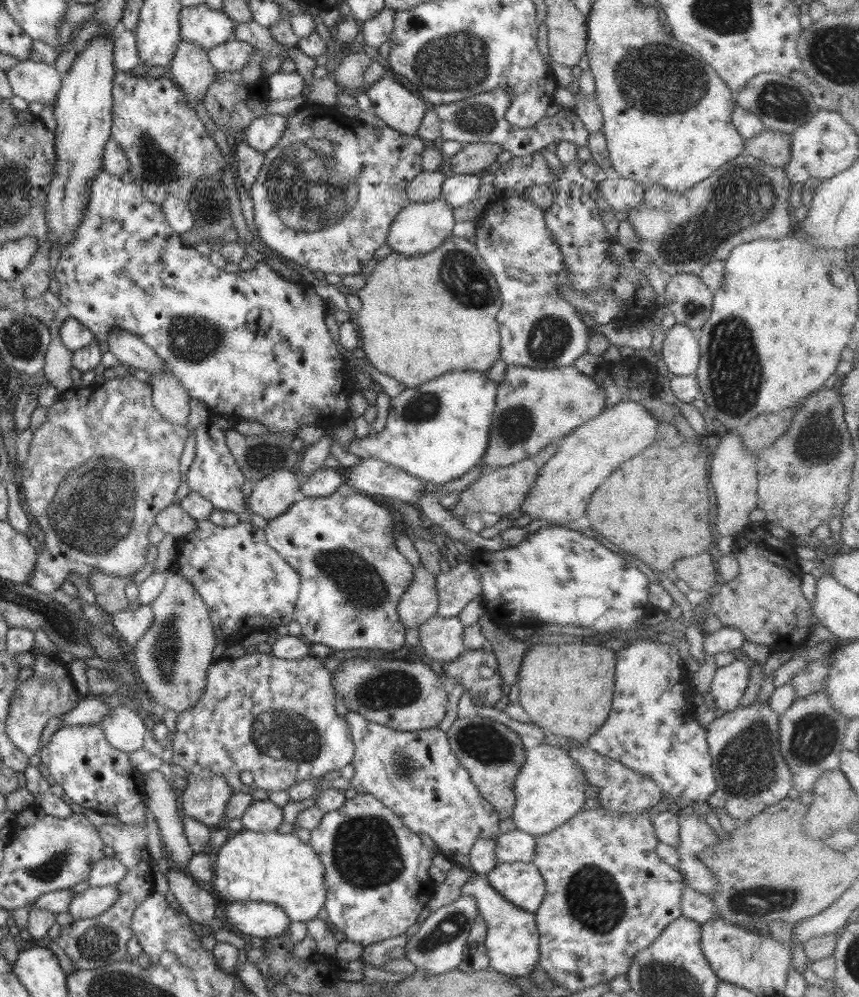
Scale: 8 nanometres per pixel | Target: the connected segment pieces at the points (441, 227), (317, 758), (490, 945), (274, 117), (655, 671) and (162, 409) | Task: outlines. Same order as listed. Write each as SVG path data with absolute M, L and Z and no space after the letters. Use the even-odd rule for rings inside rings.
M444 199L428 203L410 203L396 216L388 231L387 244L394 253L408 257L418 257L440 247L453 234L454 207L450 207Z
M272 653L246 654L243 658L221 658L214 660L206 672L206 689L198 703L186 711L178 714L176 722L176 732L172 741L172 762L184 768L198 778L210 778L211 776L223 776L225 781L231 786L232 793L251 794L255 790L265 790L268 792L279 792L287 790L293 784L301 780L318 780L326 772L340 771L345 766L351 764L355 751L352 738L350 737L347 720L336 713L336 693L332 689L332 675L326 669L323 659L307 655L302 659L287 660L278 658ZM248 770L253 776L252 785L245 785L240 781L240 773Z
M477 873L461 887L461 894L471 894L477 902L481 917L487 924L485 945L490 967L507 976L519 977L532 974L536 964L539 964L540 933L535 923L535 913L528 912L508 902L500 896L485 875Z
M265 113L255 118L242 132L252 148L260 152L270 150L282 136L287 125L287 115Z
M648 638L632 640L616 652L615 690L612 709L606 722L584 744L600 755L617 760L624 767L649 776L664 795L693 802L706 802L716 792L707 743L707 730L694 719L694 702L699 698L675 645L658 644Z
M152 373L149 386L152 389L154 408L168 422L187 428L190 414L189 400L185 386L171 373Z

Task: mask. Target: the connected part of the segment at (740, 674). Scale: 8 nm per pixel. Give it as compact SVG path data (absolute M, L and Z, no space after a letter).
M742 658L716 670L709 691L719 711L730 711L738 707L748 688L750 668L750 662Z

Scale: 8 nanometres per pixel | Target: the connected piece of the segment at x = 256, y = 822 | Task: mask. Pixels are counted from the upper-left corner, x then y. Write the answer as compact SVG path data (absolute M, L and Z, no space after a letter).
M256 800L240 816L242 826L254 832L276 831L283 822L282 809L268 800Z

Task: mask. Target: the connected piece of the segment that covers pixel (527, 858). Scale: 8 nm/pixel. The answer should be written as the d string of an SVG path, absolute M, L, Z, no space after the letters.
M515 829L496 836L494 852L500 863L532 863L535 850L535 836L527 832Z

